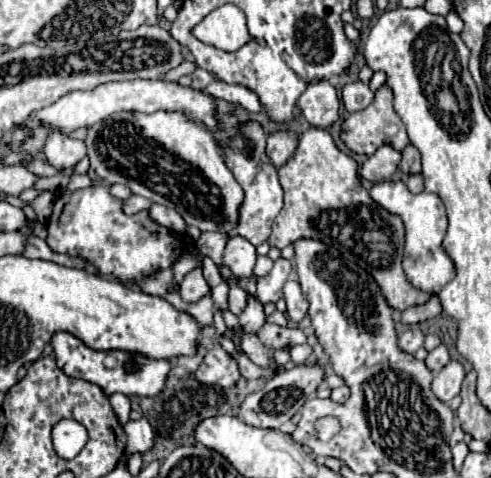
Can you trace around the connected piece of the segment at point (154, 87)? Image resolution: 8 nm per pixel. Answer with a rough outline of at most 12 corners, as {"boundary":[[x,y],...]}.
{"boundary":[[162,80],[68,92],[30,122],[70,134],[110,114],[184,110],[216,126],[210,96]]}

